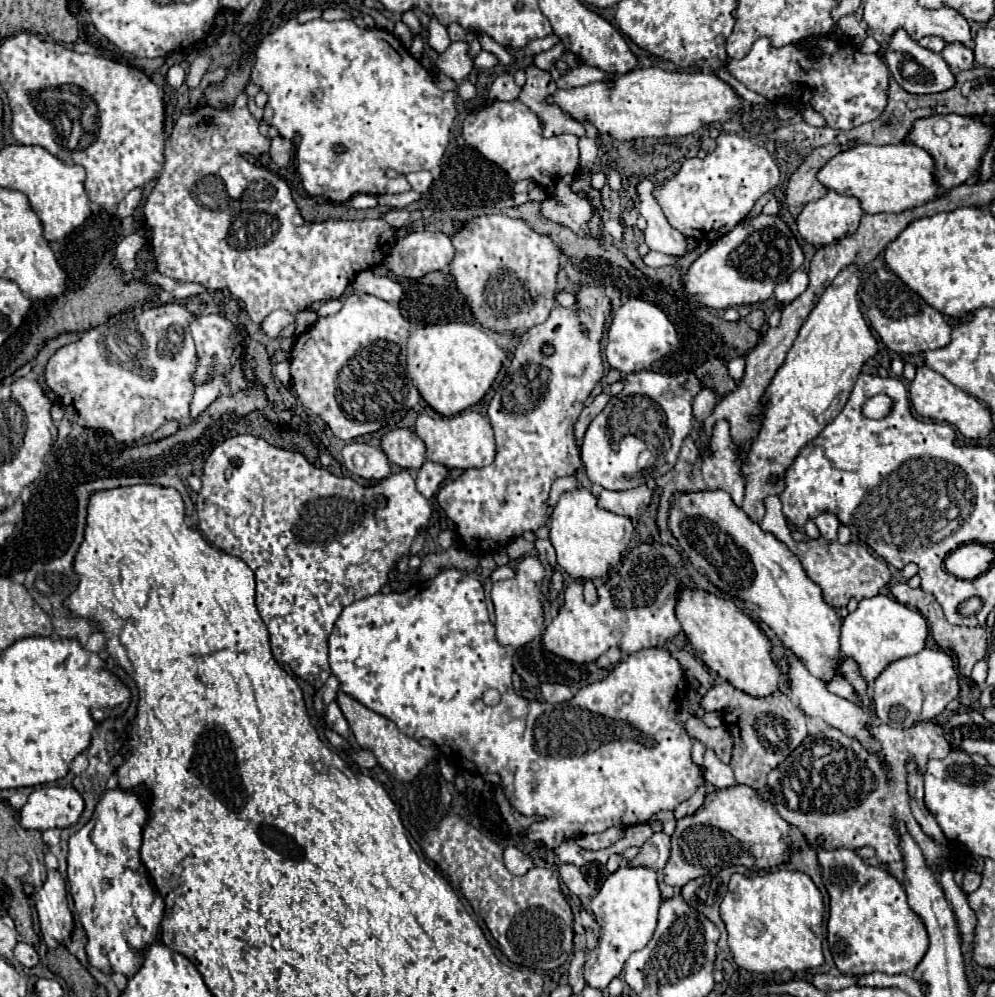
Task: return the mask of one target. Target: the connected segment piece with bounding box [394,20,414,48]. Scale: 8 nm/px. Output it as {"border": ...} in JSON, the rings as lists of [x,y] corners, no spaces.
{"border":[[[398,20],[396,22],[396,28],[394,28],[394,34],[396,34],[396,38],[406,46],[406,48],[410,48],[410,40],[412,40],[414,37],[410,28],[402,22],[402,20]]]}

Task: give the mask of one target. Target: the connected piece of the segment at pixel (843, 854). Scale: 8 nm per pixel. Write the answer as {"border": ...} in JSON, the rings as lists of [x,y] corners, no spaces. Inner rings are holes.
{"border":[[[818,838],[814,850],[822,866],[822,882],[830,896],[828,946],[842,974],[860,976],[868,972],[910,974],[928,950],[928,936],[920,918],[908,908],[902,884],[888,872],[866,866],[852,850],[826,850]]]}

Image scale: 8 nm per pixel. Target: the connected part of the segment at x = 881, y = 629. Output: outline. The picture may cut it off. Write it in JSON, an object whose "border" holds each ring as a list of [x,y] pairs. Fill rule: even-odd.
{"border":[[[878,594],[874,598],[862,600],[856,612],[850,612],[844,618],[840,650],[846,658],[852,658],[858,664],[858,672],[866,680],[866,684],[872,684],[888,664],[918,654],[926,644],[926,636],[928,636],[928,626],[920,612],[888,596]]]}

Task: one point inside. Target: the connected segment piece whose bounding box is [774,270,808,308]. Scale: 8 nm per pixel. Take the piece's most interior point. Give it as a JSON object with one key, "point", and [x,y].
{"point":[786,292]}

